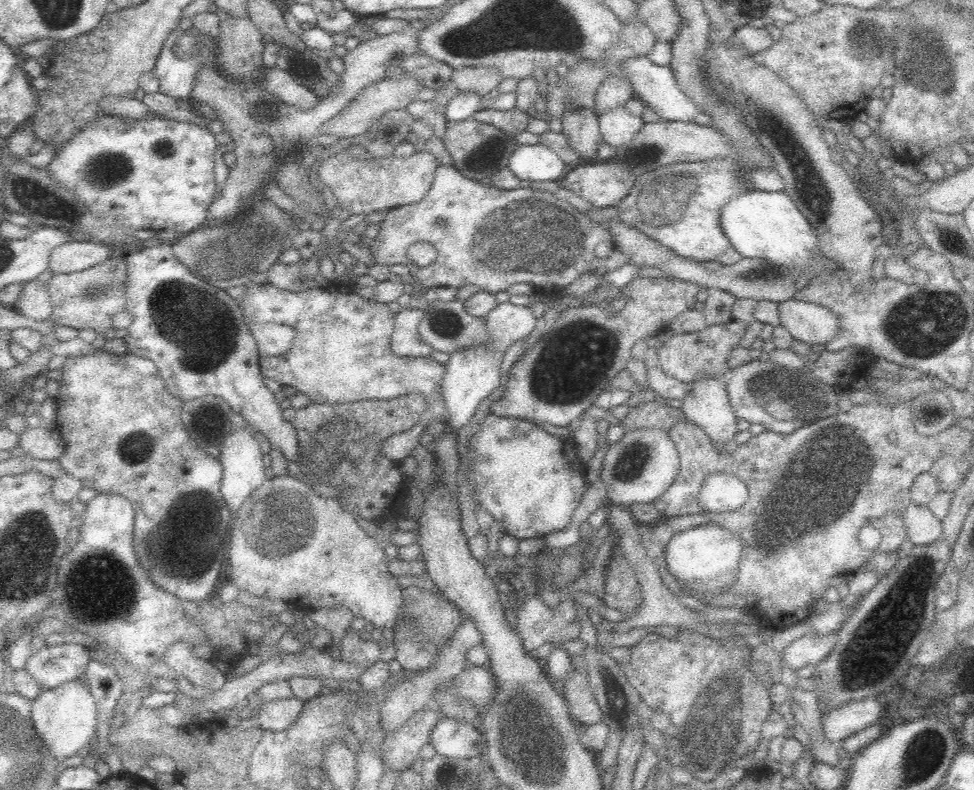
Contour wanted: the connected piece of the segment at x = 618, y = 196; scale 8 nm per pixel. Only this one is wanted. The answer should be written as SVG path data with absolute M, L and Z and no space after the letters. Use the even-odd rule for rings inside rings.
M597 160L574 168L562 177L559 183L562 184L561 187L574 192L578 199L590 202L592 208L606 208L606 206L616 206L632 190L636 177L615 162Z

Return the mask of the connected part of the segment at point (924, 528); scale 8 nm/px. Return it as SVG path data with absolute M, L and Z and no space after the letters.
M910 503L903 514L907 538L913 545L929 545L942 534L941 521L936 519L927 505Z

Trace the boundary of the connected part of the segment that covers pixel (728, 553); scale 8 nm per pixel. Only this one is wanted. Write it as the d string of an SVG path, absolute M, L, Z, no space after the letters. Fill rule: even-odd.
M715 522L676 532L669 540L666 550L666 566L682 588L688 586L701 592L705 600L721 600L721 593L736 580L742 558L742 540L730 530L718 526Z

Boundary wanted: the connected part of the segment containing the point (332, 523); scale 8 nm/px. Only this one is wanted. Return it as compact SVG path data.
M284 474L267 478L237 512L230 532L232 542L228 548L228 558L224 560L224 570L230 584L258 598L284 600L296 611L346 606L354 617L365 618L379 629L396 625L396 620L402 616L402 588L397 577L388 570L389 560L384 547L358 526L354 514L346 512L344 504L334 498L316 496L316 492L308 484Z

